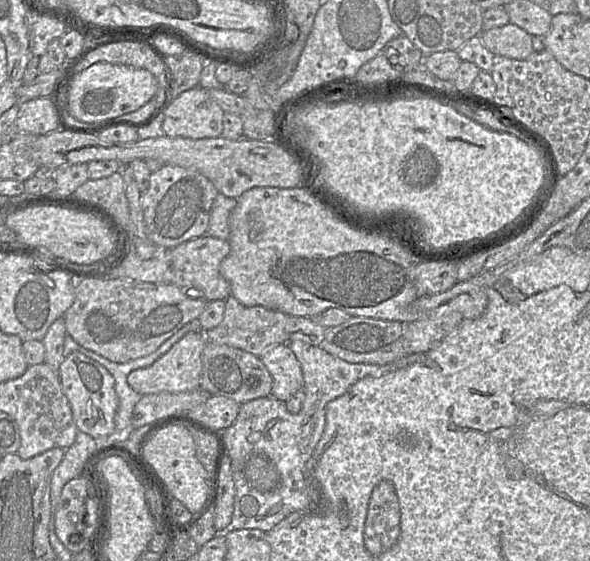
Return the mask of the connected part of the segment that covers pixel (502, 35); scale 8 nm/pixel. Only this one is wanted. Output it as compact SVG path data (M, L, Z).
M513 23L483 30L479 35L483 45L494 55L524 60L534 52L532 35Z

